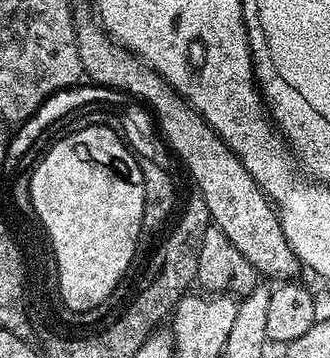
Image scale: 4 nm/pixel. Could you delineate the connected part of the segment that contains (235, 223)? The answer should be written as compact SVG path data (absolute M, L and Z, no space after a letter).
M91 22L84 26L82 23L78 27L84 75L103 86L140 94L144 98L142 101L153 111L154 121L165 146L167 144L191 173L195 181L194 189L207 203L207 212L215 227L225 232L229 240L233 240L233 248L237 248L237 252L241 252L241 256L253 264L259 275L272 274L275 280L294 279L298 275L295 273L301 270L301 263L293 248L289 248L285 232L281 232L279 215L253 176L245 172L245 166L229 148L229 144L221 140L219 133L154 68L147 66L138 56L110 38L102 26Z

